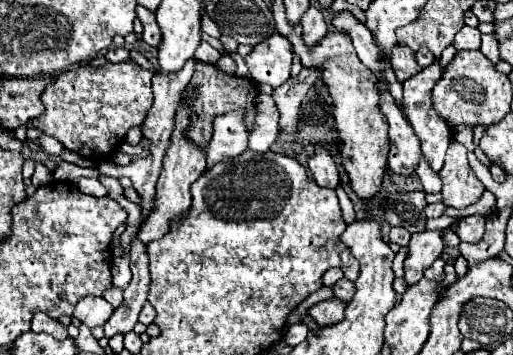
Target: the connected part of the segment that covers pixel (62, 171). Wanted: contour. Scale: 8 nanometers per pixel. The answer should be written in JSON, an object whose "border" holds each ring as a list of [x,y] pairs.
{"border":[[[61,161],[53,172],[54,180],[57,182],[74,182],[80,177],[98,179],[100,172],[97,167],[84,168],[73,163]]]}

